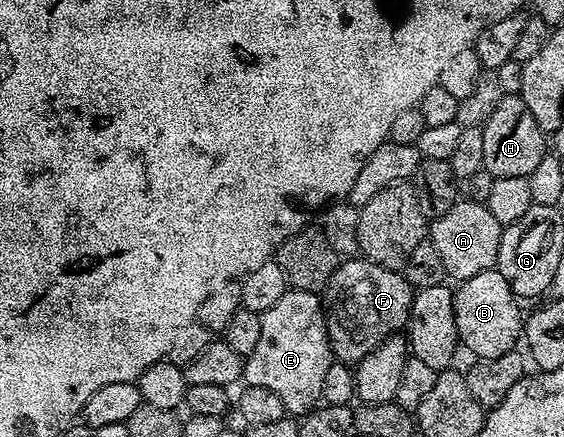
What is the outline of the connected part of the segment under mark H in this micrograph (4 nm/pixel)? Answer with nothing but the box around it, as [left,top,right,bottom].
[481,94,547,178]

